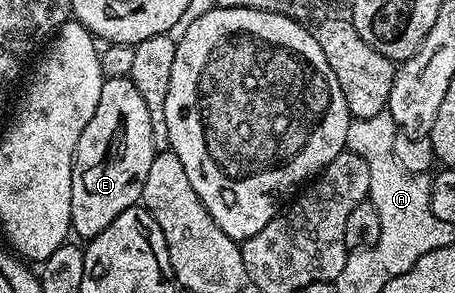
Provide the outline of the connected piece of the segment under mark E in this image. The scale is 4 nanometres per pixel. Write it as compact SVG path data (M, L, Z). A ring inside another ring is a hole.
M106 78L103 89L99 93L99 105L95 105L95 117L87 121L87 129L79 137L79 145L73 158L73 176L71 177L71 231L78 240L93 239L119 213L128 207L138 206L143 193L143 181L147 181L147 173L151 169L151 161L155 152L151 141L151 117L147 114L147 105L143 97L139 97L139 89L126 78Z

